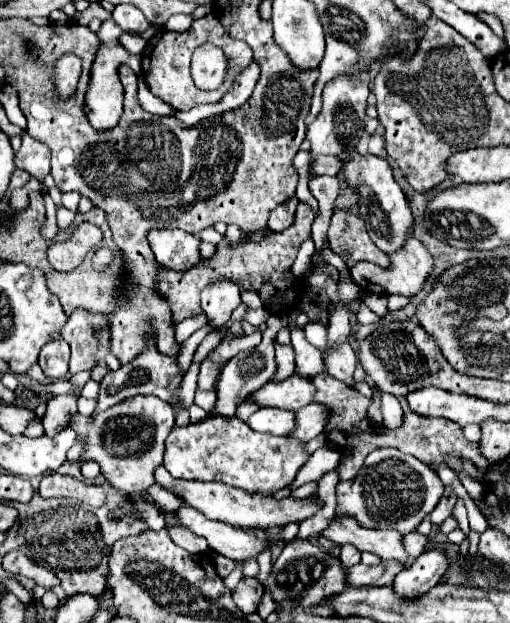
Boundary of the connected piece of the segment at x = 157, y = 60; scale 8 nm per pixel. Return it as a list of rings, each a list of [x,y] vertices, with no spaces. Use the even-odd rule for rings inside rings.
[[[199,17],[193,19],[191,27],[187,31],[161,31],[157,33],[145,47],[143,55],[141,55],[141,65],[143,65],[143,77],[151,89],[151,93],[159,99],[163,99],[167,105],[171,105],[177,111],[187,111],[199,103],[217,103],[227,89],[231,87],[231,83],[235,81],[235,77],[253,61],[253,51],[245,41],[237,41],[231,39],[229,35],[225,35],[225,29],[221,27],[221,21],[215,17]],[[201,43],[213,43],[223,47],[223,53],[227,57],[229,69],[227,69],[227,77],[223,81],[223,85],[215,91],[201,91],[195,87],[193,79],[191,79],[191,71],[189,71],[189,61],[191,61],[191,53],[195,47],[199,47]]]

